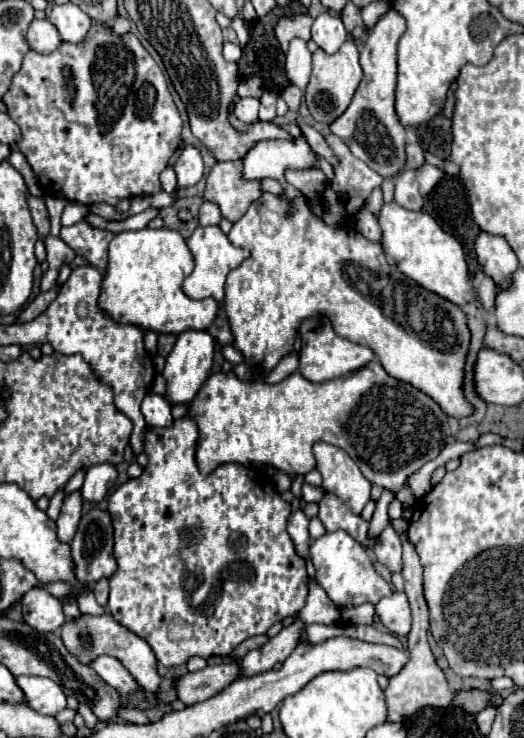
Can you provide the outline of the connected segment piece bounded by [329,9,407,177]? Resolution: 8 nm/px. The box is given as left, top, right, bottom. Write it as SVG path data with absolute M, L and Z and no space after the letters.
M389 9L371 29L363 51L361 69L363 79L347 111L331 123L331 133L347 143L351 153L365 161L381 177L397 177L405 167L405 127L395 113L395 85L397 85L397 43L405 33L405 19Z

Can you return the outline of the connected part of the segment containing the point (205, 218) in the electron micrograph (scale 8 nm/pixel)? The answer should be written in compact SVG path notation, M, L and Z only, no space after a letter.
M205 201L201 205L201 209L199 209L199 221L201 221L201 225L219 225L221 219L223 217L221 217L219 205L215 205L211 201Z

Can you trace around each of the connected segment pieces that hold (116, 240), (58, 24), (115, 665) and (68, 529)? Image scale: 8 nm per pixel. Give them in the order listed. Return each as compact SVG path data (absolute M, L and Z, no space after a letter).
M145 227L141 231L123 231L113 237L109 243L109 267L103 275L103 287L99 297L99 307L109 313L117 323L139 325L143 329L151 329L155 333L173 333L179 335L187 329L209 329L215 321L221 305L215 299L189 299L183 293L183 281L193 271L193 255L187 247L187 241L179 231L171 229L151 229Z
M73 3L55 5L51 15L49 15L49 21L59 31L61 41L67 41L67 43L83 41L87 31L89 31L89 27L91 27L91 19L87 17L87 13L83 13Z
M99 655L95 657L95 661L89 663L89 667L93 667L99 677L109 683L111 687L115 687L123 697L127 697L133 691L139 691L139 683L129 675L129 671L121 665L119 659L111 657L111 655Z
M79 491L65 497L61 513L57 517L57 535L61 541L73 539L75 529L77 529L79 519L81 519L81 507L83 507L83 497Z

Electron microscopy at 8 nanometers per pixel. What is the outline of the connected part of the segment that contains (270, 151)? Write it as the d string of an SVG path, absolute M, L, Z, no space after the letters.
M301 135L295 141L261 141L243 157L243 177L245 179L277 179L289 201L303 194L288 184L283 173L287 167L307 169L315 167L317 157L311 151L307 139Z

